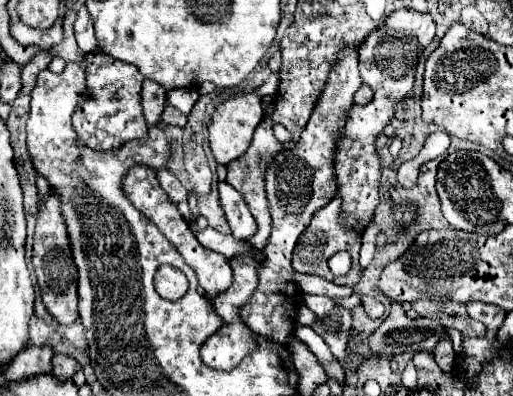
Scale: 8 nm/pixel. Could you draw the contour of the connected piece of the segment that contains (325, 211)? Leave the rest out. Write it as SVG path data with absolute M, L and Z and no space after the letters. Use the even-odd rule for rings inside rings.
M336 194L336 198L324 206L322 210L318 210L318 214L314 214L310 226L302 232L302 238L298 238L298 246L294 248L294 254L292 254L292 268L298 270L298 272L304 272L304 274L316 274L316 276L322 276L322 278L328 278L340 286L356 286L358 280L360 280L360 266L358 266L358 252L360 252L360 232L356 230L346 230L342 226L342 216L340 216L340 194ZM340 250L356 250L356 254L350 254L352 256L352 268L348 274L344 276L334 276L328 268L328 258L334 256L336 252Z

